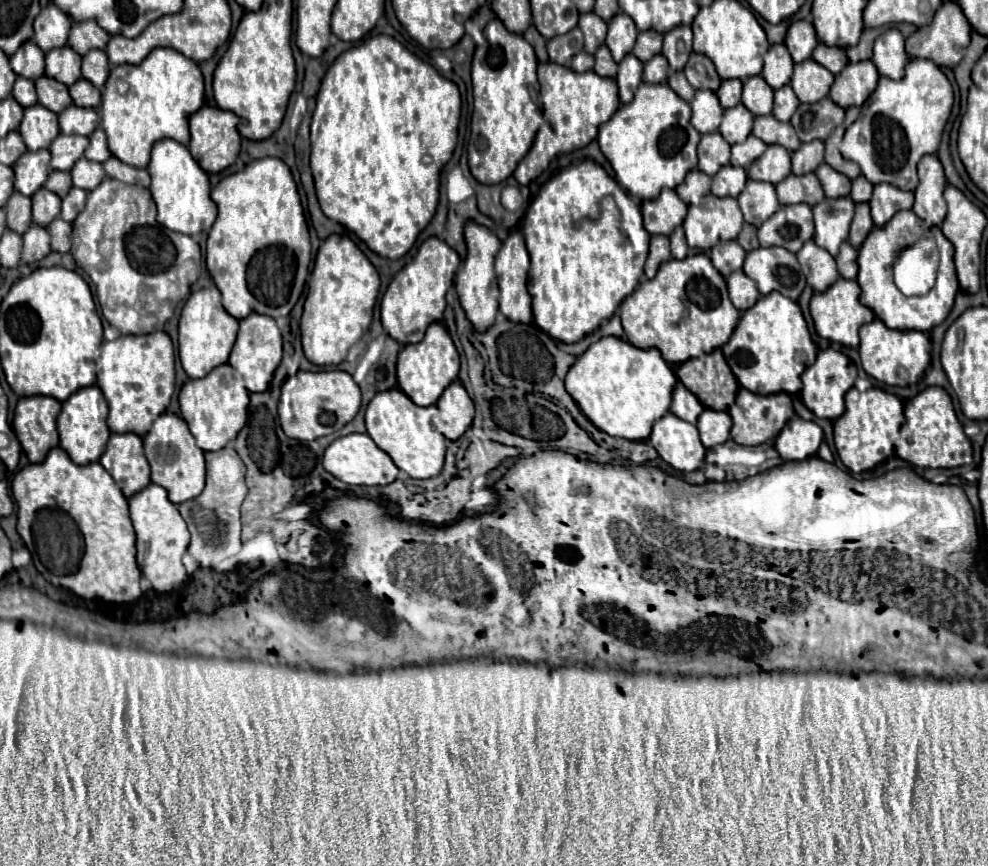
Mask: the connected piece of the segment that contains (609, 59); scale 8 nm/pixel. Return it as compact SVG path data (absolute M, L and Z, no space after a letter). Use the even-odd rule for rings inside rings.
M605 44L599 46L599 50L595 52L595 68L593 70L599 76L607 76L607 78L615 78L615 74L617 74L617 62L613 60L613 56Z

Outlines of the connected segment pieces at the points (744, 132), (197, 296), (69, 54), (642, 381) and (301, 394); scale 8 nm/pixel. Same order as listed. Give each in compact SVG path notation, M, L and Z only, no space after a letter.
M737 104L723 112L719 132L729 144L743 142L751 134L751 128L753 128L753 114L743 104Z
M217 286L193 292L187 298L179 318L179 358L187 376L203 378L205 374L209 374L209 370L213 370L221 362L227 362L229 352L235 344L237 330L239 320L221 306L221 292L217 290Z
M71 46L53 48L47 52L45 74L71 86L77 78L81 78L81 56Z
M605 336L591 344L581 356L577 356L575 364L569 368L565 378L565 390L573 396L581 412L603 432L617 438L627 440L645 440L649 436L649 430L657 418L669 412L671 404L671 392L677 382L677 376L669 368L669 364L661 358L661 352L657 348L637 348L631 342L625 342L617 336Z
M321 370L321 372L303 372L287 378L281 386L281 396L277 413L281 428L289 438L297 440L315 440L319 436L333 434L341 430L347 422L355 418L361 408L361 390L355 384L353 376L345 370Z

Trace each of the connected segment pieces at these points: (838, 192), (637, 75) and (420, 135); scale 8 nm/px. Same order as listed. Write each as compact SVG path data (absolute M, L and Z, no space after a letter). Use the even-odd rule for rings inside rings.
M823 162L823 164L817 168L815 174L817 174L817 178L821 180L827 198L849 196L849 192L851 192L851 180L849 180L845 174L833 170L827 162Z
M627 54L621 62L619 62L619 74L617 74L617 86L619 86L619 98L621 104L631 102L633 100L633 92L637 90L637 86L643 80L643 62L635 56L635 54Z
M377 34L345 50L327 70L310 125L310 168L321 210L353 230L383 258L401 258L429 224L439 202L439 172L457 144L461 96L455 82L419 60L401 42Z

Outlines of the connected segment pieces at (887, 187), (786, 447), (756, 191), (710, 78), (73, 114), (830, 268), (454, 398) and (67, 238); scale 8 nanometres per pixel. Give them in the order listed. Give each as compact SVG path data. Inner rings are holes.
M881 182L875 184L869 206L871 206L871 216L875 226L883 226L897 210L913 206L913 192L905 192L895 188L893 184Z
M795 416L775 438L775 448L783 460L805 460L817 454L821 442L823 430L815 422Z
M747 180L743 192L737 196L745 222L753 226L761 226L765 218L769 218L779 208L779 200L775 194L775 186L771 182Z
M693 52L683 68L689 84L699 90L699 88L707 88L707 90L717 90L717 86L721 84L721 78L713 66L713 62L705 56L705 54L697 54Z
M73 104L59 114L59 126L63 134L89 136L99 126L99 116L93 108L79 108Z
M813 240L803 244L803 248L797 252L797 260L801 262L805 278L815 292L825 290L825 286L831 286L839 278L835 258Z
M459 380L451 382L445 388L441 398L437 400L437 408L439 408L441 420L443 420L441 432L445 438L457 440L471 426L475 408L473 408L473 402L471 402L467 390L463 388L463 384Z
M55 218L49 226L45 226L51 234L51 248L57 252L69 252L71 248L71 224L63 218Z

